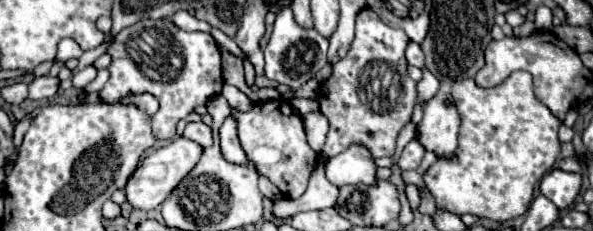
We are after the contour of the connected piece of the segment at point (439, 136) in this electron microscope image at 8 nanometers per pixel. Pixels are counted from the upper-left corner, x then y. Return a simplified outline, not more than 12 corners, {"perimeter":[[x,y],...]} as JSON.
{"perimeter":[[443,90],[423,108],[419,142],[455,158],[459,114]]}

